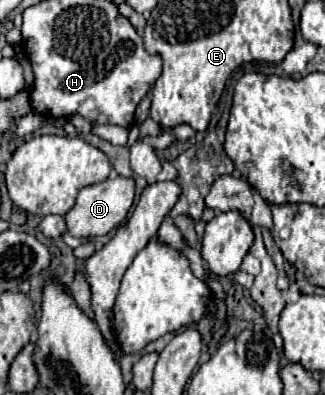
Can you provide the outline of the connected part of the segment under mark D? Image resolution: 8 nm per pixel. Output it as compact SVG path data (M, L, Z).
M108 177L100 183L88 185L78 193L76 205L66 213L66 227L68 233L74 237L94 237L106 235L118 223L124 221L128 209L134 201L134 179L128 177Z

